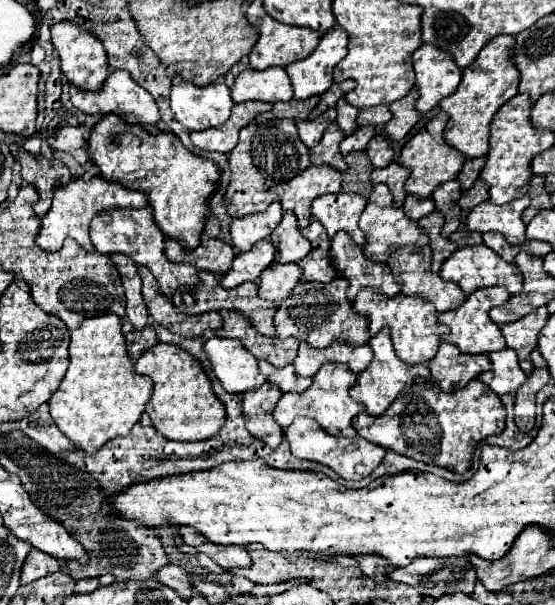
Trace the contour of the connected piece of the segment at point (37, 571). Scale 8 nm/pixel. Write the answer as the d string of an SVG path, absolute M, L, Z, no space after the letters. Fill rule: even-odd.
M30 550L28 558L24 560L24 570L20 576L20 584L30 584L42 576L48 576L52 572L60 570L60 562L40 550Z

